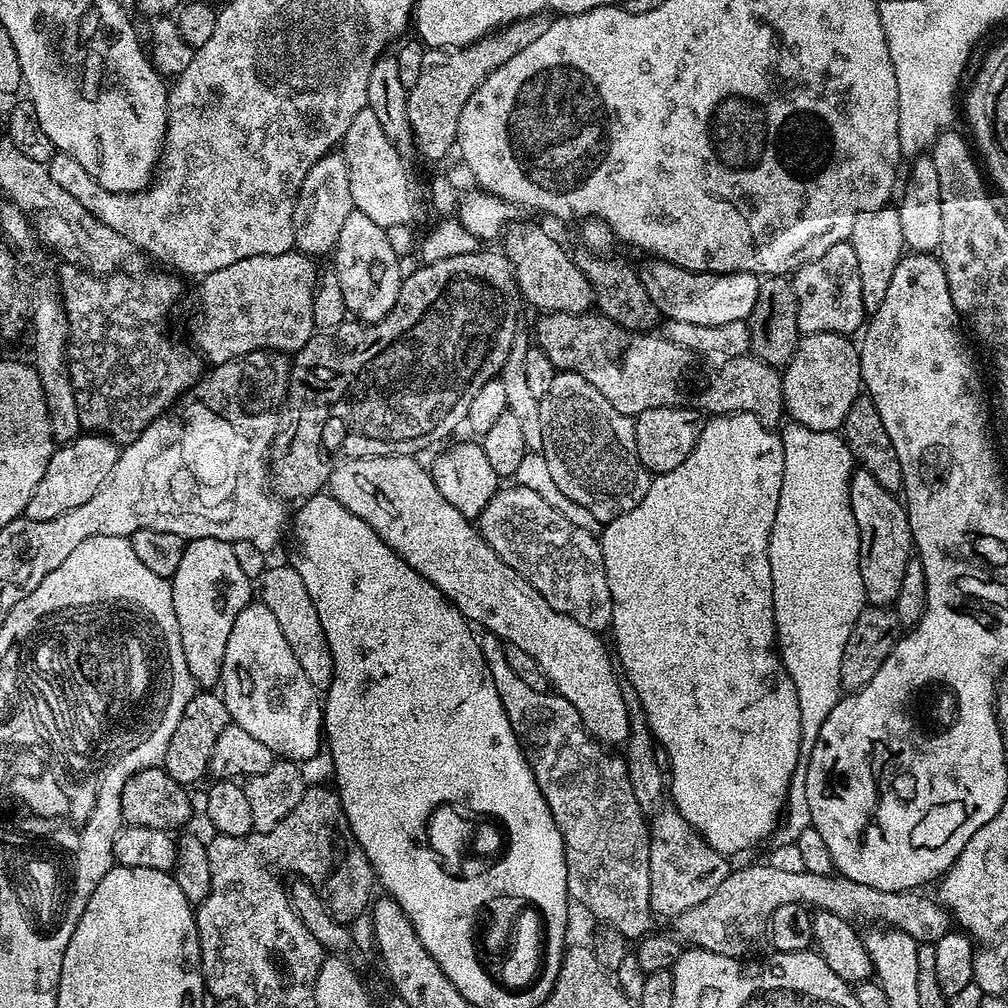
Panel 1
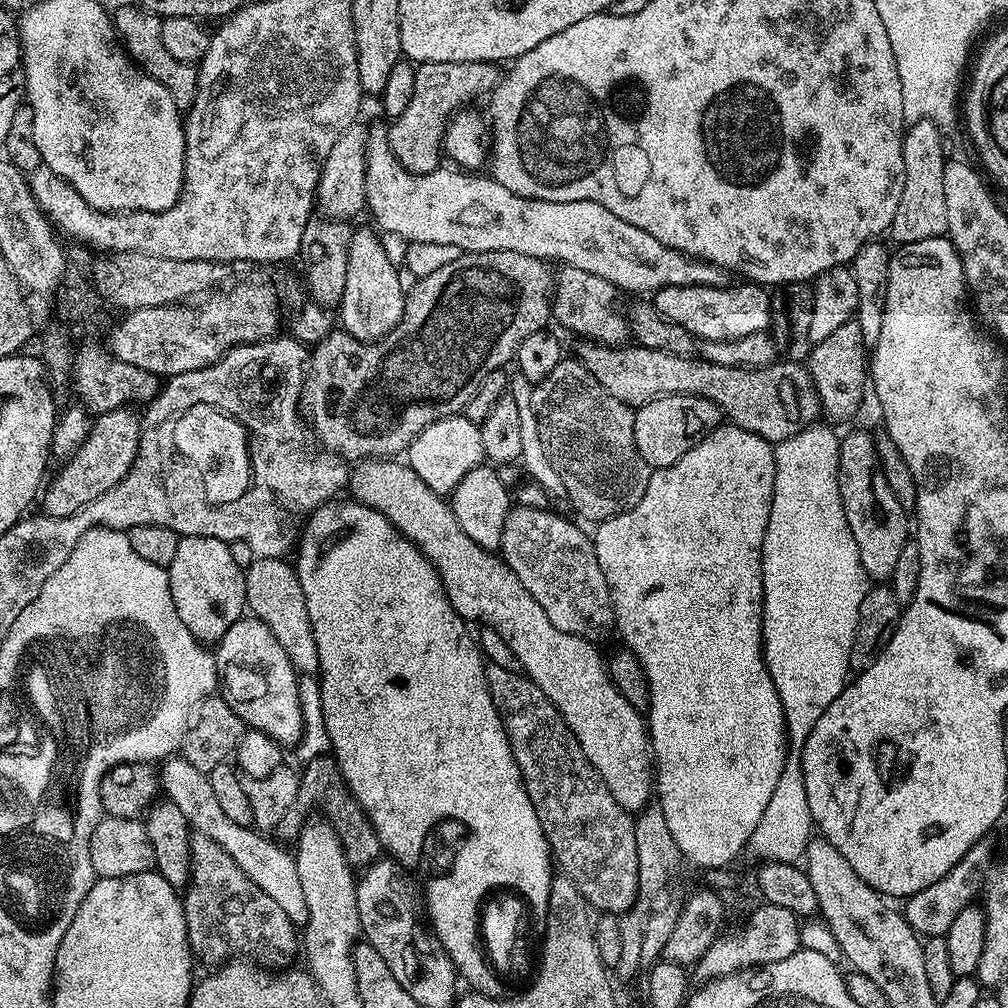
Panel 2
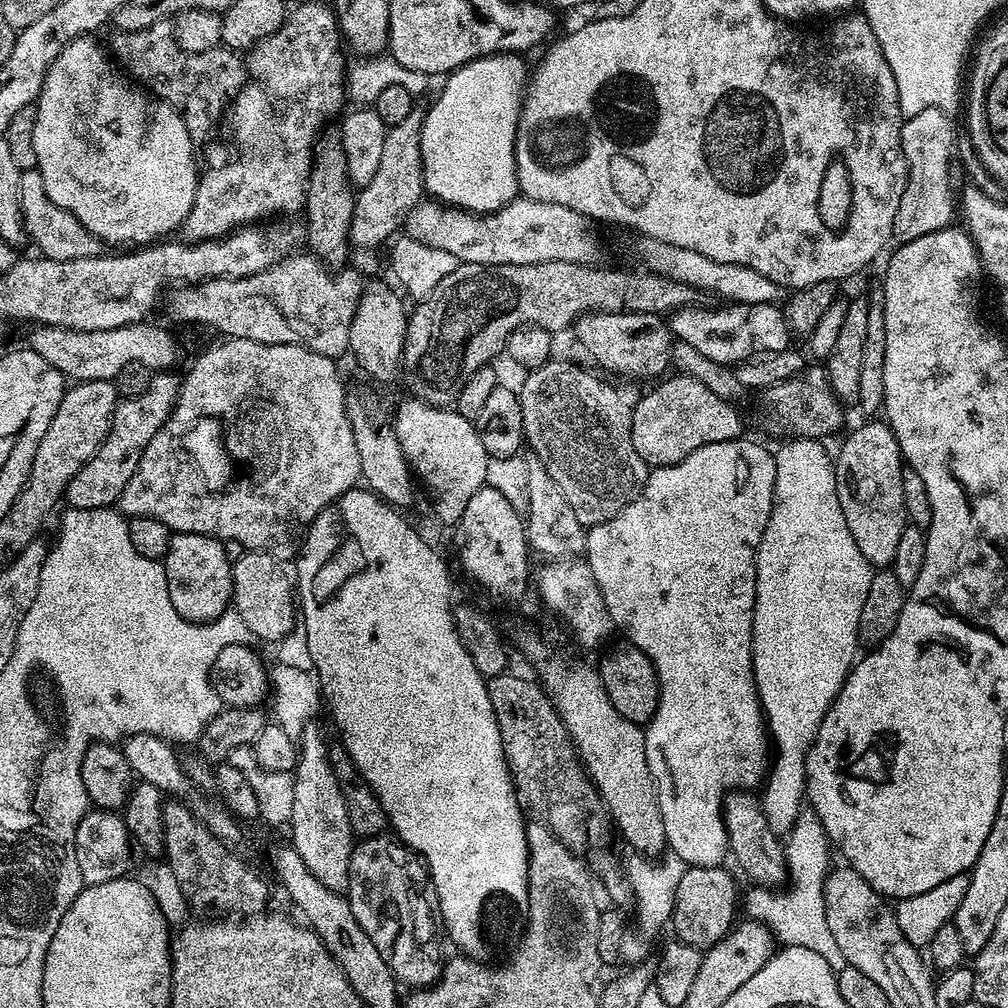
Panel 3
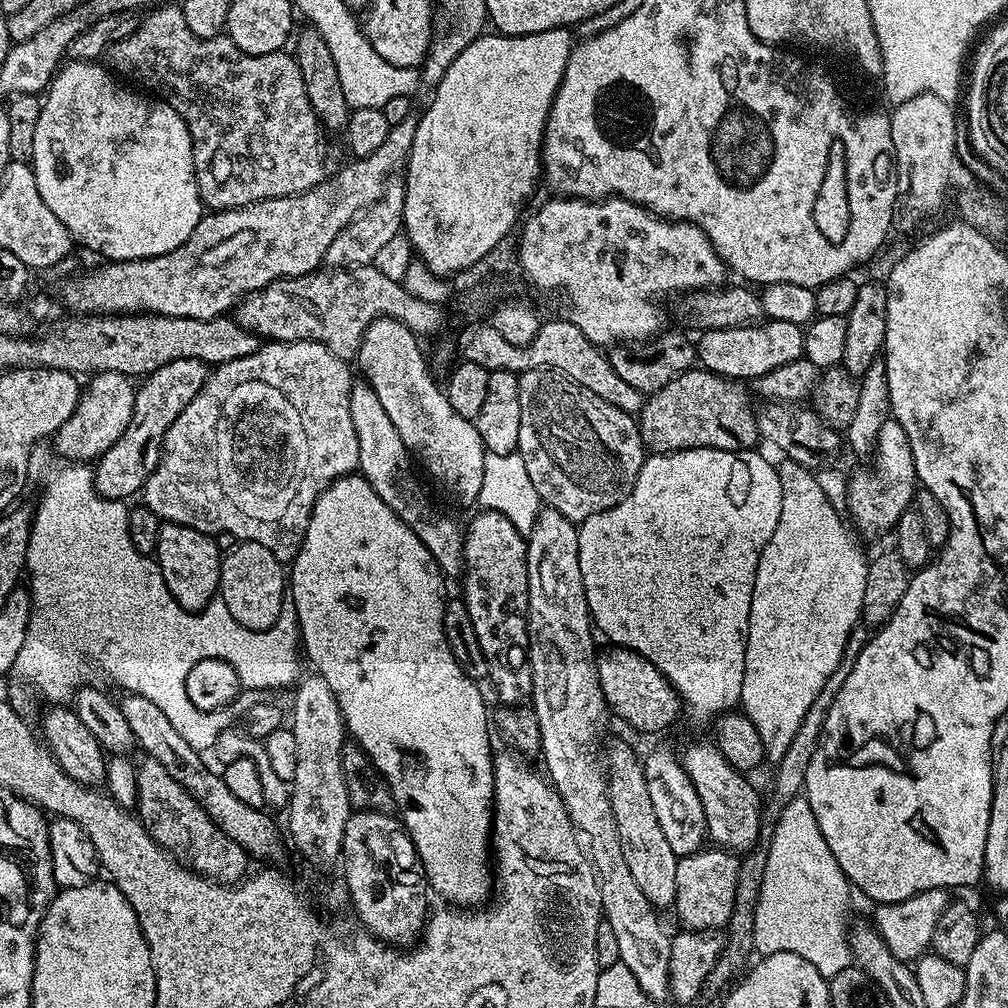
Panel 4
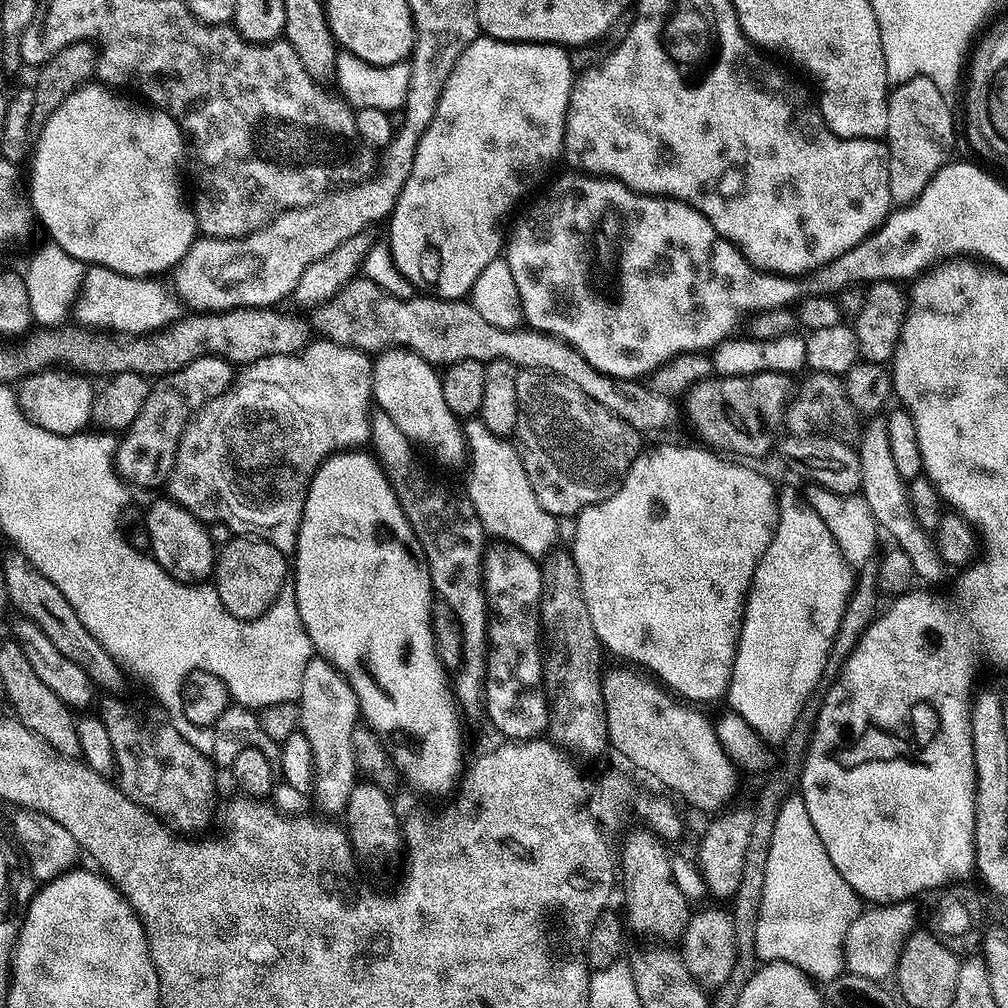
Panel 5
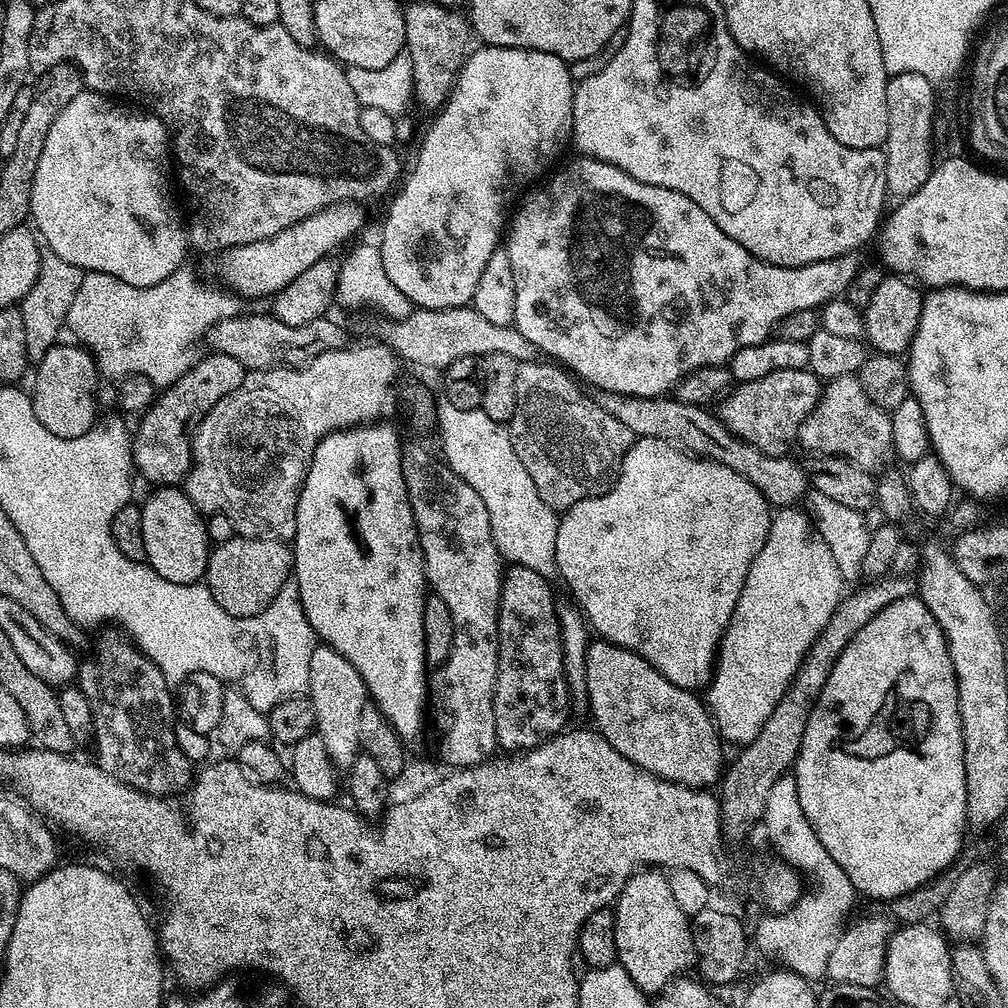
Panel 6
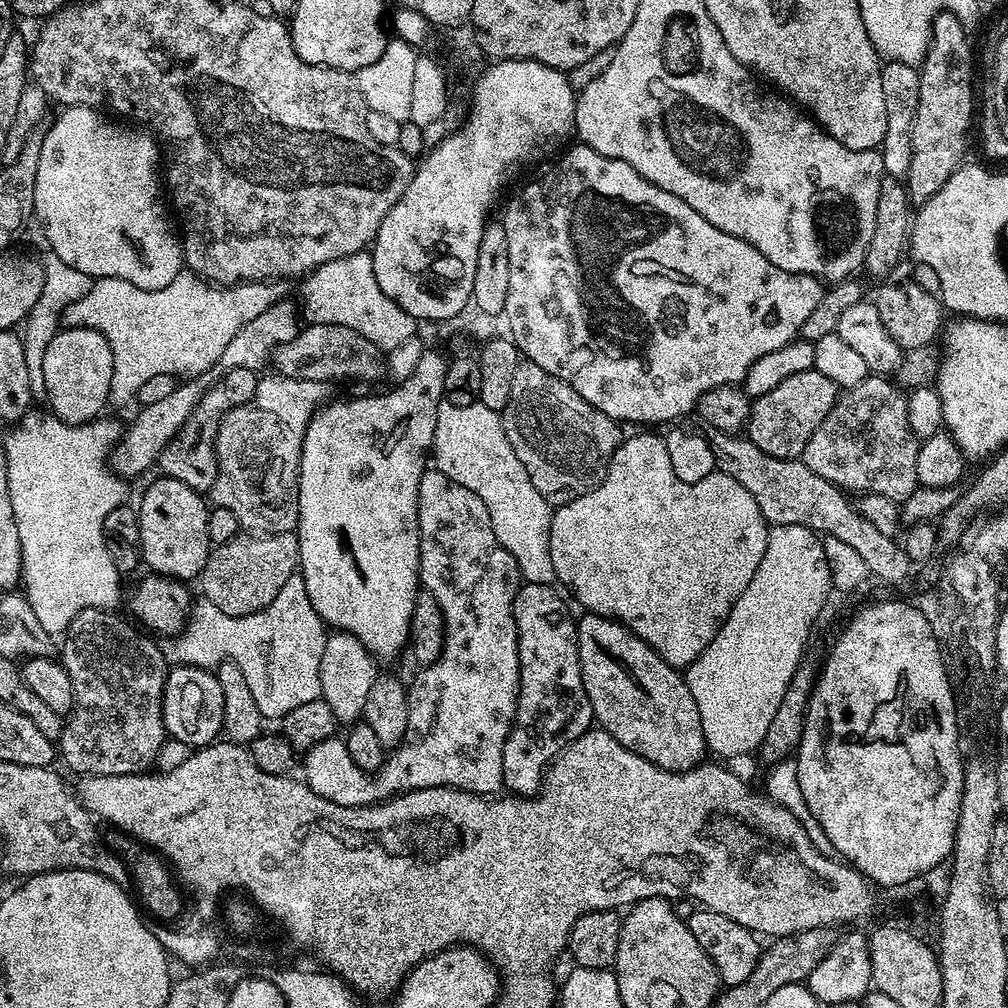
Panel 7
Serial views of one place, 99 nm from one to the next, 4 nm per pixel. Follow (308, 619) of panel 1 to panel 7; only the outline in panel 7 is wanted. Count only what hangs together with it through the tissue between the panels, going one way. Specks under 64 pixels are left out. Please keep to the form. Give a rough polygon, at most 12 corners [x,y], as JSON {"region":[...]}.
{"region":[[296,532],[241,534],[215,545],[203,599],[261,612],[298,568]]}

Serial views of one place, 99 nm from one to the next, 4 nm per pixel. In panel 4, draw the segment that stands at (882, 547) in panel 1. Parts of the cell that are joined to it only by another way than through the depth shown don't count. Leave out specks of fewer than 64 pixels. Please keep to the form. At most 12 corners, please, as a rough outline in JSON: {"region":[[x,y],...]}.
{"region":[[882,422],[869,476],[849,475],[864,536],[893,531],[918,491],[910,438]]}

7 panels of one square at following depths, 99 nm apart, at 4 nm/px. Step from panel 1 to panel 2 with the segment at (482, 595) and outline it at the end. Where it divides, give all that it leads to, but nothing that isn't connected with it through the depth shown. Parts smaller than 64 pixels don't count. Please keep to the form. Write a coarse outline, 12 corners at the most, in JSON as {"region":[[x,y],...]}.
{"region":[[407,463],[351,469],[351,499],[433,564],[463,620],[498,630],[614,802],[643,812],[642,712],[599,647],[558,630]]}

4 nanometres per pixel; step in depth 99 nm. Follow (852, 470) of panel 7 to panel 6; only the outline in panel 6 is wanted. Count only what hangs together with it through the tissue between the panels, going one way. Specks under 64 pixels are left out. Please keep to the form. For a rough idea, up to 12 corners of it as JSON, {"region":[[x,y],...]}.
{"region":[[856,374],[823,385],[796,439],[873,474],[894,456],[891,415]]}

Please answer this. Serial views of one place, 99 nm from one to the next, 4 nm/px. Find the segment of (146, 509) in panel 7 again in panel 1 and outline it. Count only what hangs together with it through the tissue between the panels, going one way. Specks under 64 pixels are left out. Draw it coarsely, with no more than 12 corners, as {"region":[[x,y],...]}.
{"region":[[232,544],[184,545],[170,581],[193,682],[219,685],[254,584]]}

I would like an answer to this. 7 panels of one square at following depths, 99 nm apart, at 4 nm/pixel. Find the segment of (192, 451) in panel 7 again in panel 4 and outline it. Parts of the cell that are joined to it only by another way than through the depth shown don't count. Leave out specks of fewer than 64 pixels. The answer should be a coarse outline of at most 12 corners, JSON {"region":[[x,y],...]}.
{"region":[[178,358],[143,377],[130,426],[94,464],[96,493],[127,501],[174,418],[208,381]]}

